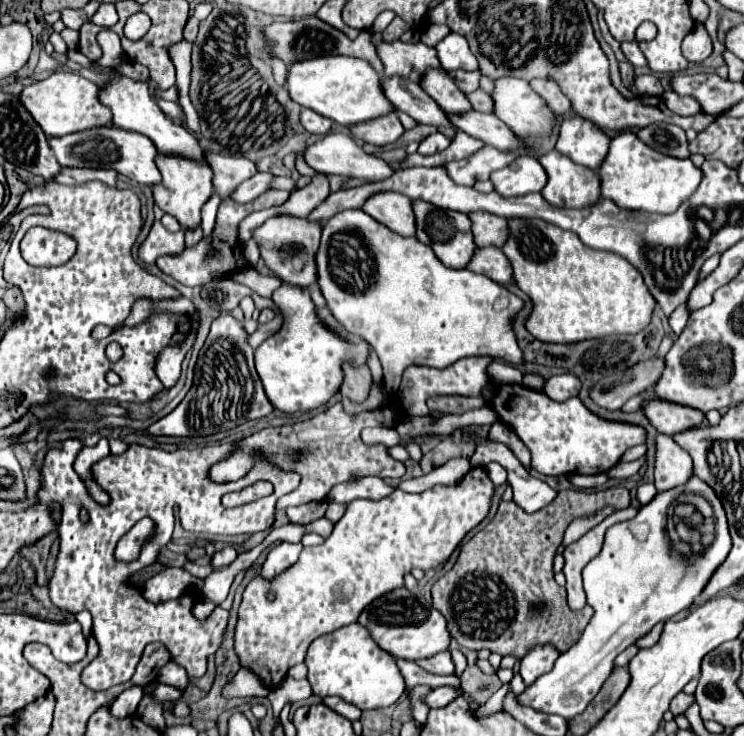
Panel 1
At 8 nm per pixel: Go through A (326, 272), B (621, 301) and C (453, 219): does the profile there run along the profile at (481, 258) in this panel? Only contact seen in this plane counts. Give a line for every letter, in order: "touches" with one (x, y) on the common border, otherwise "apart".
A: touches (485, 276)
B: touches (509, 263)
C: touches (471, 258)

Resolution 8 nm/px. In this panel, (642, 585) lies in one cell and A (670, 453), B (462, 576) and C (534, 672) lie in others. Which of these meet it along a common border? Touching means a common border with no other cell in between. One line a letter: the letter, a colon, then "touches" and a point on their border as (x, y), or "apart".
A: touches (675, 486)
B: touches (583, 629)
C: touches (545, 672)

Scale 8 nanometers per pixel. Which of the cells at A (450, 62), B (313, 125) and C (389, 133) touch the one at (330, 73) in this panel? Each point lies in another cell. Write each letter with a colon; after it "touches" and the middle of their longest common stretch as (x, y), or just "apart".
A: apart
B: touches (319, 114)
C: touches (369, 119)

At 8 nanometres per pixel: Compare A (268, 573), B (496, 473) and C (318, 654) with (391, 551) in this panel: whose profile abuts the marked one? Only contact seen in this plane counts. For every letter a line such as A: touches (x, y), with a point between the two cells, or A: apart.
A: touches (282, 572)
B: touches (488, 476)
C: touches (326, 634)

